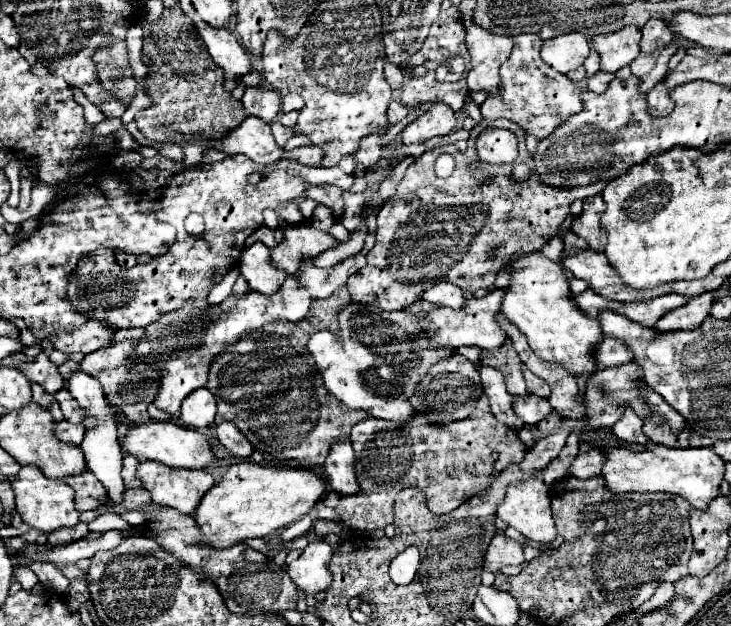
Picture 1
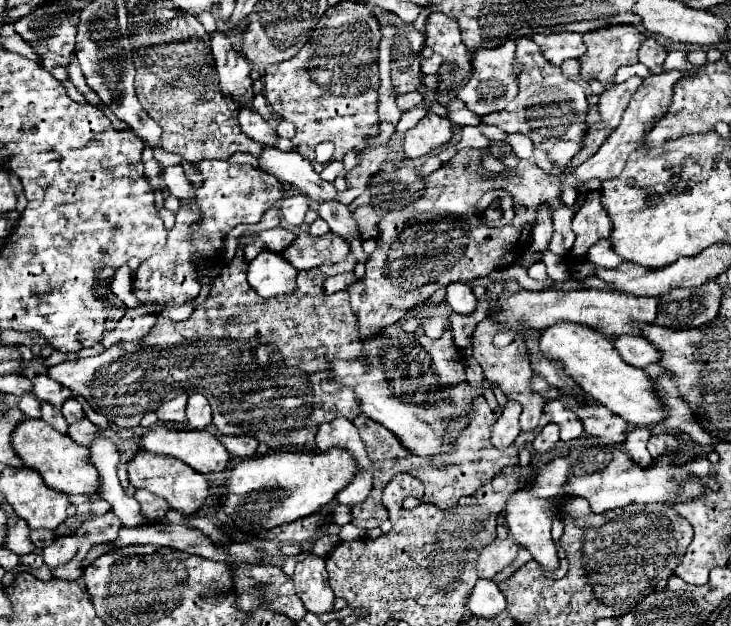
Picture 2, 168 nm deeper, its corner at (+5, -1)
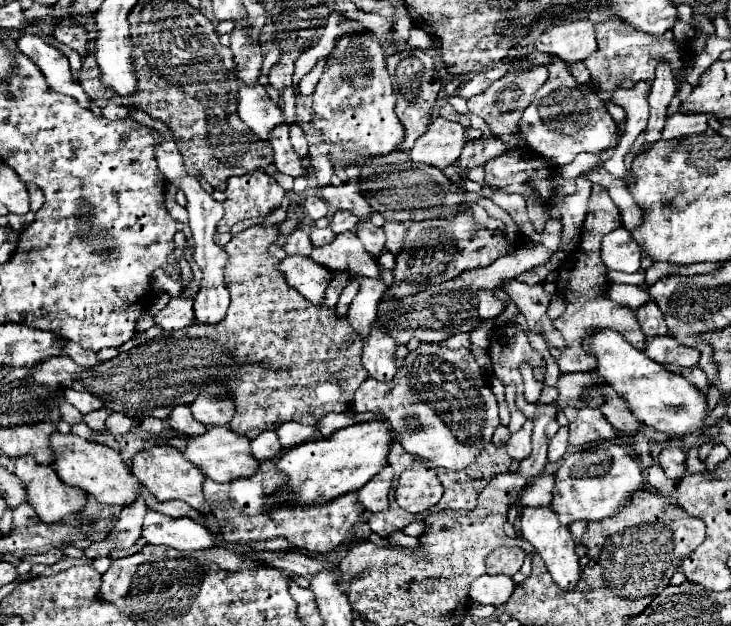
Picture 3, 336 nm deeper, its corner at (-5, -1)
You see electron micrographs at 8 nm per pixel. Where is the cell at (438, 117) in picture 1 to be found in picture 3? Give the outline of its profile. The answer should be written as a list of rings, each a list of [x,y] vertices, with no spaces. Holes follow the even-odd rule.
[[[436,118],[430,124],[428,132],[420,136],[418,142],[412,146],[410,158],[412,162],[444,170],[458,160],[464,144],[466,144],[464,128],[458,122]]]

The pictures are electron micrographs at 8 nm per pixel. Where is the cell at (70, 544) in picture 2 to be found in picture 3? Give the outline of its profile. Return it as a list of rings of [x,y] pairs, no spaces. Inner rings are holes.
[[[138,498],[134,506],[126,506],[122,510],[122,518],[118,520],[118,526],[99,542],[94,542],[84,553],[88,558],[94,559],[98,556],[110,556],[112,550],[116,548],[130,548],[134,542],[140,538],[142,532],[142,520],[146,514],[146,504],[144,498]]]

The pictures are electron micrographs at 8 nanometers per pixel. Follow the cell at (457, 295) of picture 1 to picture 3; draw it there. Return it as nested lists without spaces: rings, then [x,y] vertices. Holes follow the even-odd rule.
[[[482,290],[478,296],[480,296],[480,304],[478,304],[480,318],[484,318],[484,320],[496,318],[504,310],[504,302],[500,298],[496,298],[496,294],[492,290]]]

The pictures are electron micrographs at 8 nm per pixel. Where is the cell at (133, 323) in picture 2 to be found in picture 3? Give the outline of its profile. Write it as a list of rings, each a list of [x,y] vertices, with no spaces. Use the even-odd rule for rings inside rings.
[[[172,298],[170,304],[154,318],[154,322],[160,324],[164,332],[186,328],[194,320],[192,306],[194,306],[194,298]]]

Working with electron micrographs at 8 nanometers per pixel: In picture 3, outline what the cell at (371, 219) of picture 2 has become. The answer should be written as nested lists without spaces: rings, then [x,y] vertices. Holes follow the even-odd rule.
[[[388,222],[384,226],[384,232],[386,232],[386,248],[392,254],[400,254],[402,242],[404,242],[404,236],[406,236],[406,226],[404,224],[396,224],[396,222]]]

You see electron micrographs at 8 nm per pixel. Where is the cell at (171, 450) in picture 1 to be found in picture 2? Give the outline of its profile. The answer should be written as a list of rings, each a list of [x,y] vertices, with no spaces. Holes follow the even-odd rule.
[[[156,424],[156,426],[152,426],[150,432],[146,432],[140,438],[138,444],[140,444],[140,450],[144,450],[144,452],[178,458],[202,474],[220,472],[226,468],[226,464],[230,460],[230,454],[226,452],[226,448],[218,442],[218,438],[214,434],[210,434],[206,430],[174,430],[174,428],[166,428],[162,424]]]

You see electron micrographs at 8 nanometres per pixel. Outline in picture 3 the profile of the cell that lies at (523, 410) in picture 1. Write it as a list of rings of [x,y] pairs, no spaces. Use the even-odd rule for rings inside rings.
[[[594,408],[578,410],[576,420],[570,424],[570,444],[576,448],[588,446],[588,444],[600,442],[600,440],[612,440],[612,438],[616,438],[616,434],[618,432],[604,418],[604,414]]]

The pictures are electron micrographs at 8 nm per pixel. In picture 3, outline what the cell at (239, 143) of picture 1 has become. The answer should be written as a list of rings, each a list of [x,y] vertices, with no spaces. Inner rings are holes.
[[[342,184],[340,188],[336,188],[336,186],[320,188],[320,198],[326,200],[332,210],[346,210],[346,212],[352,212],[354,216],[360,218],[360,222],[368,222],[370,216],[372,216],[372,208],[370,208],[370,204],[366,202],[366,198],[358,192],[358,184]]]

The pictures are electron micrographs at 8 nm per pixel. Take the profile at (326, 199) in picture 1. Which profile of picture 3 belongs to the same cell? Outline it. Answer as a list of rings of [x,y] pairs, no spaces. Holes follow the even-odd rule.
[[[358,224],[358,238],[364,242],[364,246],[366,246],[366,250],[374,256],[374,258],[378,258],[384,250],[386,250],[386,234],[384,234],[384,230],[382,228],[378,228],[378,226],[374,226],[374,224],[370,224],[370,226],[362,226],[362,224]]]

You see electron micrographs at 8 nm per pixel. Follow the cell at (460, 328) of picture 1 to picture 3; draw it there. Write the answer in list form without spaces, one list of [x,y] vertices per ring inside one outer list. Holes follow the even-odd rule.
[[[648,302],[642,308],[638,308],[636,310],[636,316],[638,316],[638,322],[642,326],[642,332],[646,336],[662,336],[662,334],[668,334],[668,328],[666,328],[666,322],[662,318],[662,312],[658,310],[658,306],[654,306],[654,302]]]

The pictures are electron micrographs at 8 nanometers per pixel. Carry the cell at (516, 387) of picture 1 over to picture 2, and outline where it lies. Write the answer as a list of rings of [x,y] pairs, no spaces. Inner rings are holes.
[[[485,318],[480,322],[473,334],[473,355],[478,364],[482,366],[486,380],[494,386],[498,386],[510,400],[516,400],[518,404],[522,404],[522,414],[520,414],[520,426],[524,432],[532,430],[538,426],[538,420],[542,416],[542,404],[544,400],[540,396],[534,396],[532,388],[530,388],[530,378],[532,378],[532,368],[530,368],[530,358],[526,352],[526,344],[522,338],[514,338],[512,344],[504,346],[504,348],[494,348],[492,346],[492,329],[498,329],[498,324],[490,318]]]

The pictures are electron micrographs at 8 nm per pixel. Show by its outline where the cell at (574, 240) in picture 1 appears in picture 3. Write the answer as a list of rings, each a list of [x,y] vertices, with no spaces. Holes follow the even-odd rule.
[[[618,228],[604,236],[602,262],[608,270],[636,272],[640,268],[640,246],[626,228]]]

